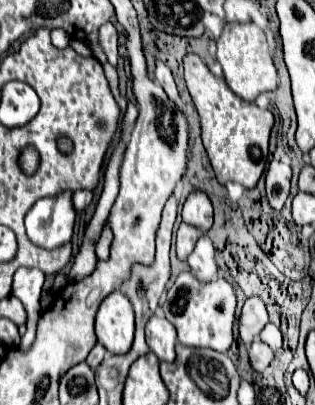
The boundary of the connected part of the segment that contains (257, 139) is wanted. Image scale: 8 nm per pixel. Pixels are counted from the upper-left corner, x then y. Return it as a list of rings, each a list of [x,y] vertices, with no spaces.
[[[196,54],[184,58],[184,78],[200,116],[202,142],[218,182],[238,182],[244,188],[254,188],[266,168],[268,138],[274,124],[272,112],[260,110],[256,104],[238,98],[224,82],[223,72],[222,76],[214,76]]]

